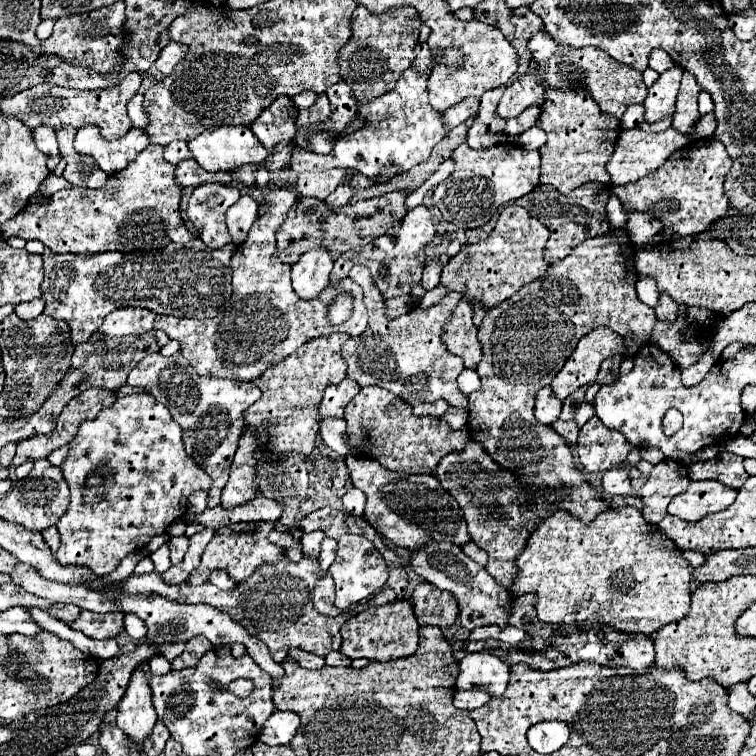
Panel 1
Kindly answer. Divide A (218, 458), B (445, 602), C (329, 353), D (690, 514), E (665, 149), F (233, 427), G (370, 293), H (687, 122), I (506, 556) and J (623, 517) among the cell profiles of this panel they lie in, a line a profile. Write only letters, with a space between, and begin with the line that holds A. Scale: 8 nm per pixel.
A F
B
C
D
E
G
H
I
J

